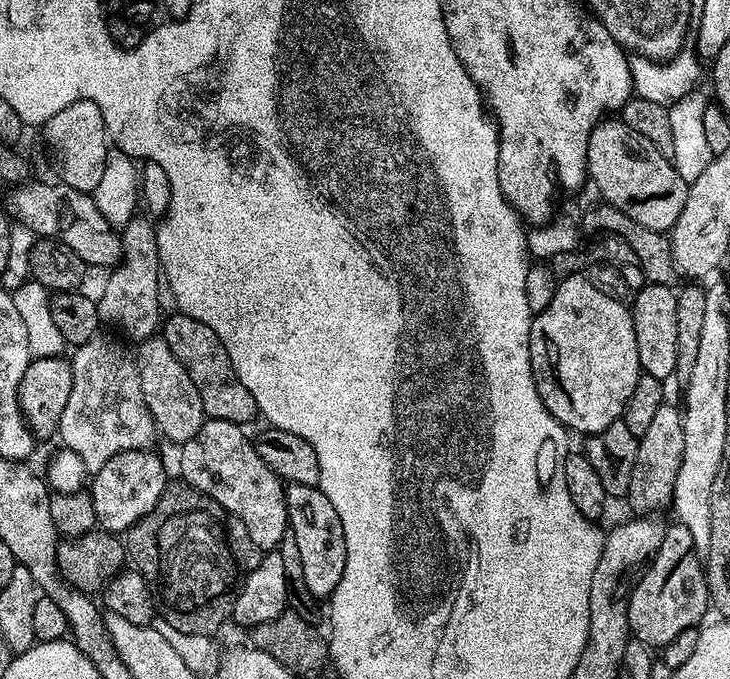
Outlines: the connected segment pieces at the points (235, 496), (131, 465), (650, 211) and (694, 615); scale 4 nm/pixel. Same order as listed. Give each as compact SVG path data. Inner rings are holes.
M205 419L198 434L185 444L179 445L180 472L184 475L181 477L183 483L189 484L191 488L198 489L214 502L218 502L228 516L242 518L250 538L254 538L254 546L265 550L276 550L279 549L285 532L290 528L286 488L280 477L272 473L270 466L266 466L266 462L258 458L255 443L244 432L247 431L234 422Z
M124 451L95 471L90 482L90 495L95 506L96 521L103 531L125 533L154 508L168 487L164 464L151 452Z
M620 118L601 120L590 134L587 175L597 184L603 203L622 210L638 226L646 226L646 230L671 233L686 206L689 183L683 180L673 161L663 157L650 138L643 137Z
M679 522L669 523L655 556L637 579L632 597L628 599L631 635L653 649L662 650L674 642L682 630L697 627L705 619L703 616L708 608L710 612L708 577L701 553L697 552L694 538L686 526Z

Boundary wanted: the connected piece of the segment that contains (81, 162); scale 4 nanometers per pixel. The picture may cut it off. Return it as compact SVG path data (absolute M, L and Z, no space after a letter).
M79 100L66 110L58 110L42 126L44 140L50 151L56 155L56 164L60 167L59 179L66 186L79 192L95 193L98 182L102 182L102 170L106 170L106 158L110 155L110 137L104 126L102 110L89 100Z

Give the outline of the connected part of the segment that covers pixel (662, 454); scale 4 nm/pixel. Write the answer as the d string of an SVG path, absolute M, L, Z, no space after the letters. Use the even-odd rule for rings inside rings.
M665 402L654 414L646 434L638 438L638 454L634 454L634 470L630 474L626 497L626 503L633 508L633 513L656 514L661 511L659 508L667 509L671 505L685 446L686 434L681 409L676 409L672 402Z

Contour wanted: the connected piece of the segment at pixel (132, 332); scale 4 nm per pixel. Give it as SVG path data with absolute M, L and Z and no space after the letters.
M132 217L121 229L123 254L120 263L109 276L102 296L97 299L98 311L105 322L118 324L132 338L139 342L155 335L160 320L160 288L162 292L162 265L157 246L157 227L149 218Z

